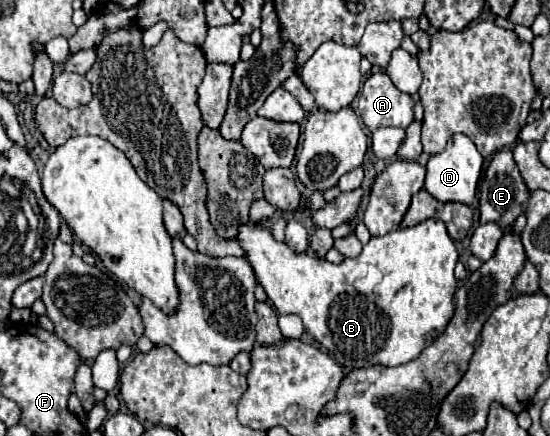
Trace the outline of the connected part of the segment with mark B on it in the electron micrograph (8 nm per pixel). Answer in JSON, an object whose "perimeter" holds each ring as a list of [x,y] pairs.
{"perimeter":[[[439,218],[371,238],[359,256],[345,258],[341,264],[331,264],[325,258],[309,256],[305,252],[299,254],[287,248],[287,244],[275,242],[271,230],[267,230],[263,224],[241,226],[237,240],[247,250],[247,260],[255,270],[257,282],[261,282],[265,288],[265,294],[275,310],[279,314],[299,316],[305,332],[335,358],[345,374],[357,368],[371,368],[375,364],[399,366],[415,360],[423,348],[443,332],[453,316],[453,294],[457,290],[453,268],[459,254]]]}

